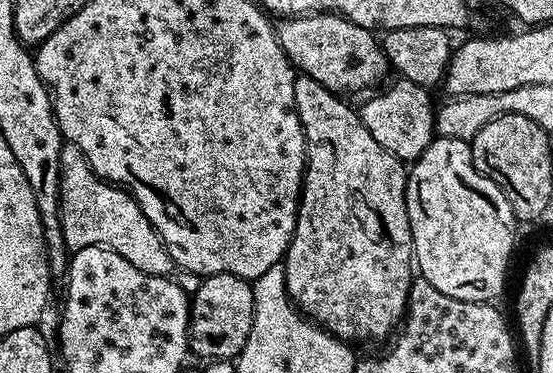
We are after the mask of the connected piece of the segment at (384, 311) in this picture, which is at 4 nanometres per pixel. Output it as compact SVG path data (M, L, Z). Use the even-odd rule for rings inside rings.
M296 74L293 97L295 98L297 117L303 126L303 137L307 140L307 166L303 173L303 194L299 197L297 225L291 243L287 247L285 266L283 267L287 292L292 303L312 323L318 323L323 330L328 331L330 335L336 335L338 339L344 341L352 341L351 339L383 339L387 334L390 336L404 322L407 313L407 298L411 292L413 282L413 233L411 232L411 222L407 212L408 168L405 166L404 160L398 159L396 155L385 149L381 149L381 145L377 145L377 141L373 141L373 133L369 133L369 129L365 129L356 108L354 106L351 108L347 104L350 102L346 98L336 95L334 91L325 89L325 85L313 81L308 75Z

